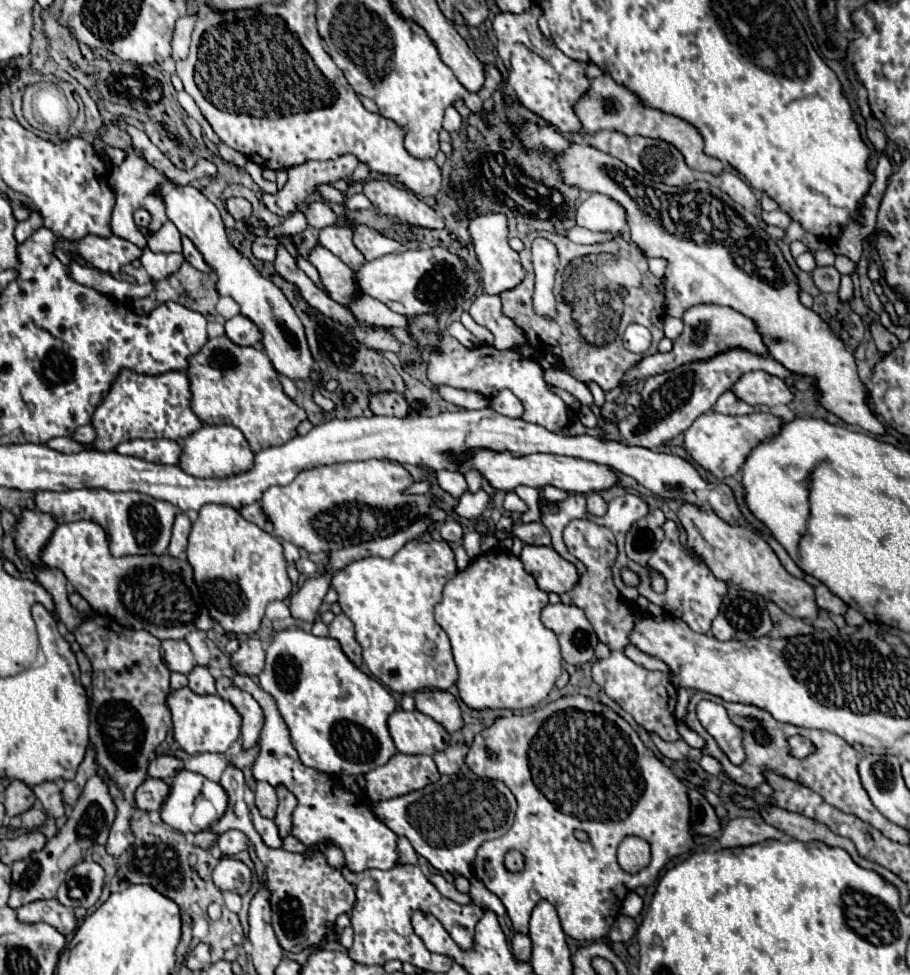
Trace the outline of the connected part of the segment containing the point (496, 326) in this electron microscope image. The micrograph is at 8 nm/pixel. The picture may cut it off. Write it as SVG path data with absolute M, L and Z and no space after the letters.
M479 295L471 309L469 315L475 319L475 323L487 327L493 335L495 335L495 343L493 347L503 351L503 349L511 349L515 343L523 343L523 331L501 313L501 299L499 295Z

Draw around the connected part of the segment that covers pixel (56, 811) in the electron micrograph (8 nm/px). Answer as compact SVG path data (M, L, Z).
M43 783L43 785L35 785L33 793L37 797L37 801L43 805L43 809L47 811L47 815L51 817L61 817L65 813L63 809L63 801L61 801L61 791L55 783Z

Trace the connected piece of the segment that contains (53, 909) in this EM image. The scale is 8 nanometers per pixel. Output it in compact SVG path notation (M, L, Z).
M57 899L49 901L33 901L17 909L17 919L23 923L39 923L45 921L53 925L59 933L71 935L77 929L77 917L71 907L63 907Z

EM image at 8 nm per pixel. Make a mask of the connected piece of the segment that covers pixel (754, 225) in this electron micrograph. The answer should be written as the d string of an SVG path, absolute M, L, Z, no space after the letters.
M523 121L523 123L511 123L511 131L513 131L515 139L523 145L527 155L549 155L559 165L559 177L565 185L571 185L571 187L577 187L577 189L589 191L589 193L603 193L603 195L611 197L613 201L617 201L625 209L629 235L635 241L635 245L643 251L643 255L645 257L661 257L667 261L667 269L665 269L665 277L663 277L665 313L667 315L681 317L681 313L685 309L699 305L699 303L707 303L707 305L731 307L731 309L743 313L745 317L751 317L751 321L755 321L755 325L759 329L759 335L763 337L763 341L767 341L769 355L777 363L781 363L785 369L789 369L793 375L811 377L815 381L815 389L819 393L821 407L825 407L829 413L841 417L847 425L861 427L863 431L873 433L877 437L885 435L885 427L869 411L869 407L865 403L867 393L865 393L865 385L861 383L861 379L857 375L857 365L855 365L853 355L845 349L843 341L833 333L833 329L813 309L807 309L799 301L801 287L799 287L797 275L791 271L781 249L763 231L761 223L757 221L757 217L751 211L743 209L727 193L717 189L717 225L715 225L717 227L717 239L711 239L711 243L709 241L695 243L691 237L667 231L661 223L661 219L671 219L669 213L671 213L673 205L679 207L679 203L685 201L685 193L681 193L681 195L677 193L677 197L675 197L673 191L669 191L669 187L663 183L653 183L653 181L647 183L643 177L637 177L637 175L633 177L631 173L627 173L627 167L619 159L605 155L603 151L599 151L595 147L567 141L551 125L537 125L531 121Z

